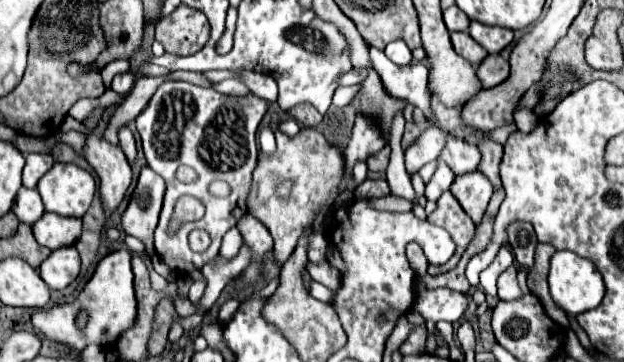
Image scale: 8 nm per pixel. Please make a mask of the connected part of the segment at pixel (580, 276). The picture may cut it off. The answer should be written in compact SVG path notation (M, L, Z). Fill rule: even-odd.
M560 250L552 256L550 272L548 272L548 284L550 284L552 300L556 302L558 308L562 308L568 314L570 320L574 320L578 314L582 314L586 310L598 308L604 294L606 294L602 274L596 270L596 266L590 260L580 258L568 250Z

